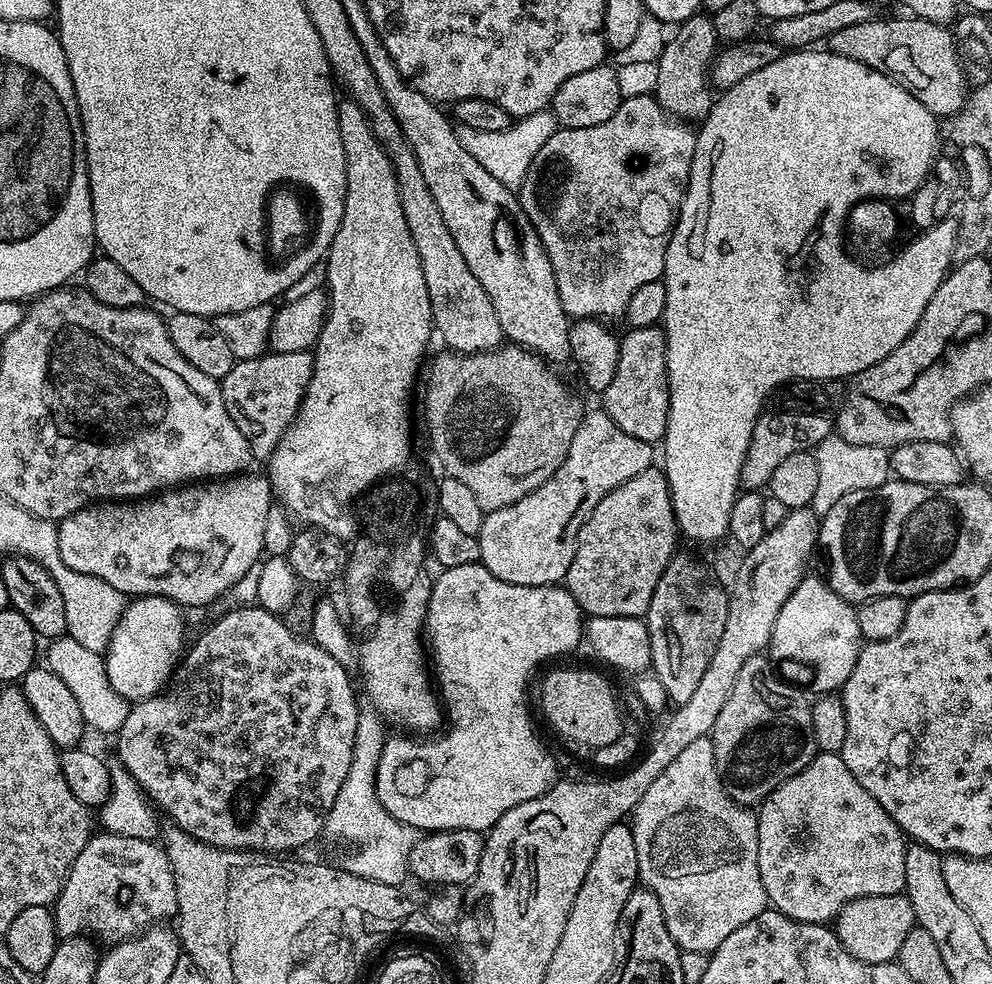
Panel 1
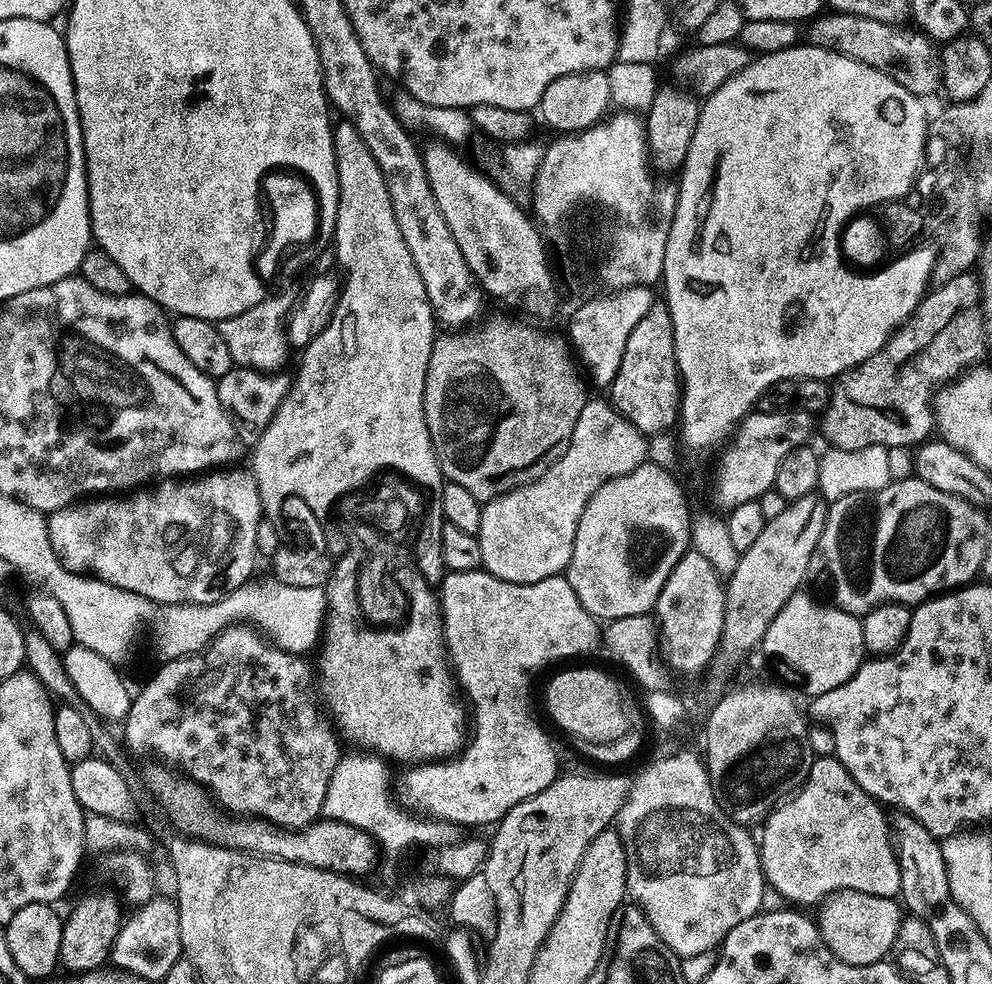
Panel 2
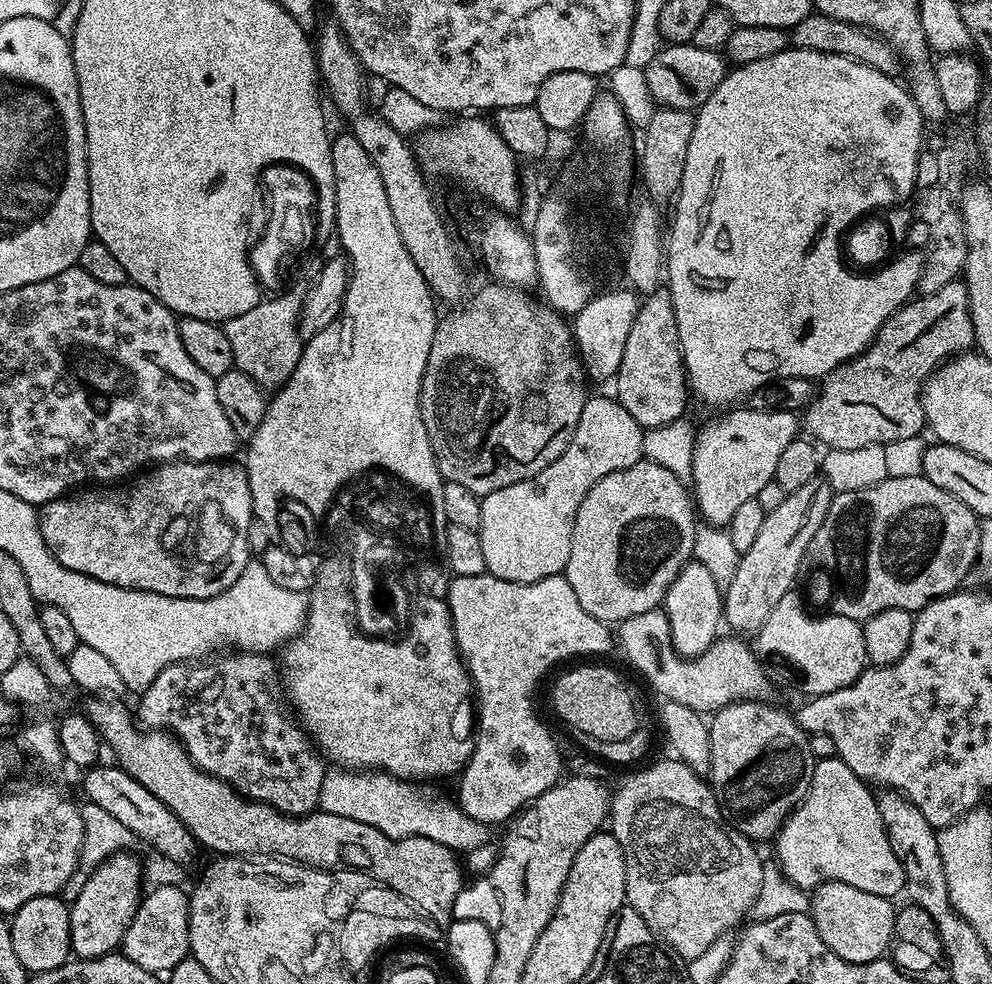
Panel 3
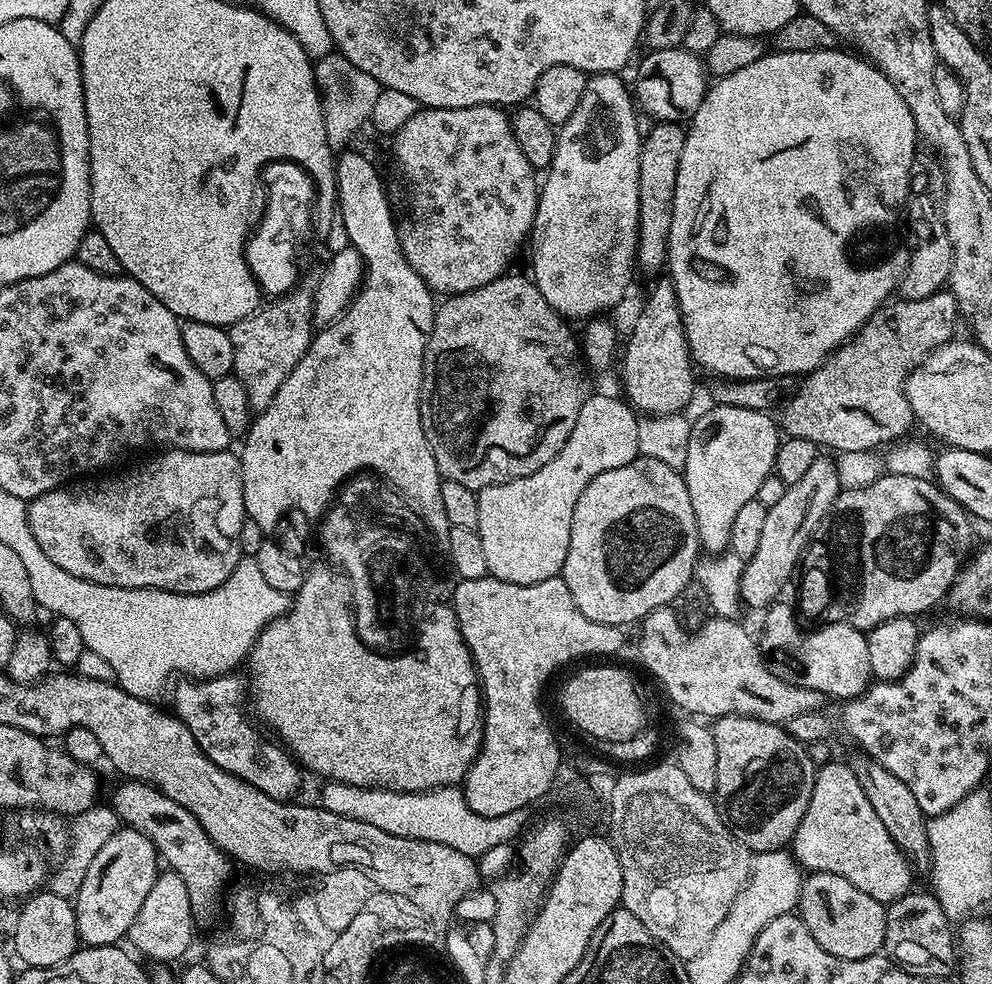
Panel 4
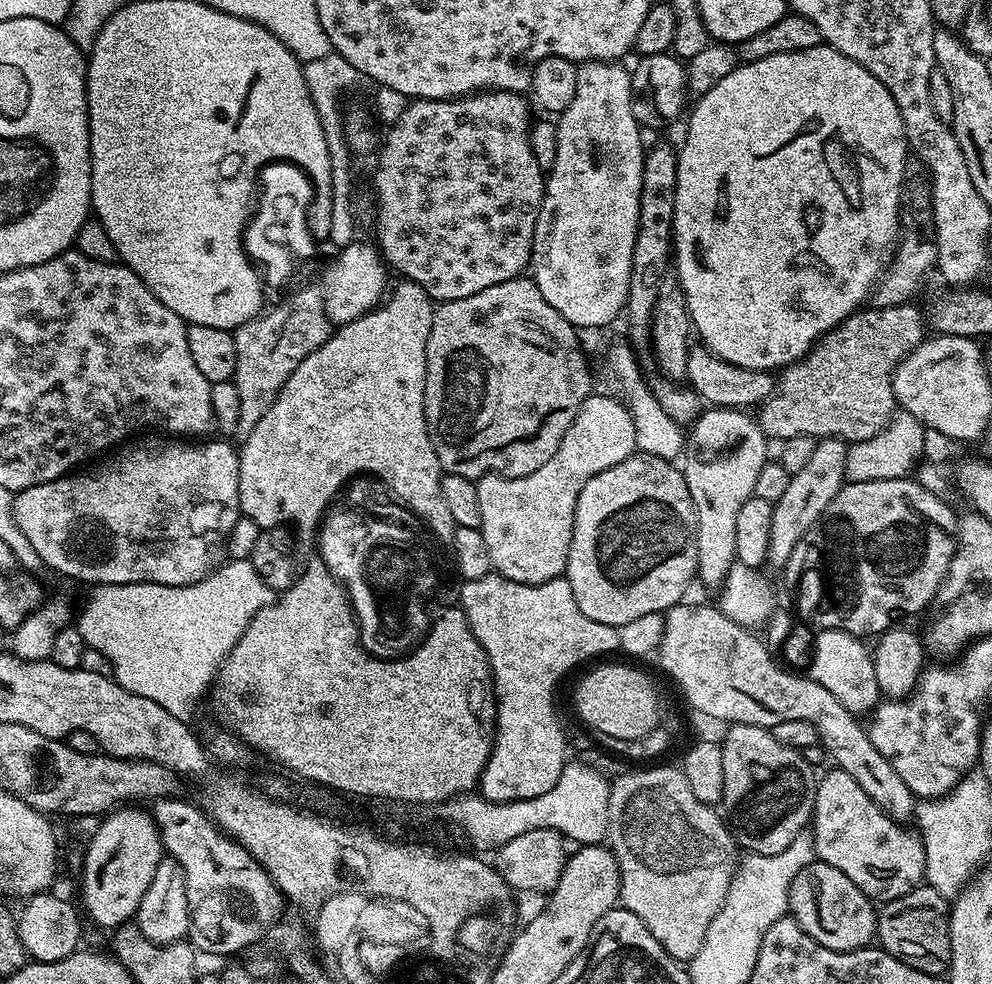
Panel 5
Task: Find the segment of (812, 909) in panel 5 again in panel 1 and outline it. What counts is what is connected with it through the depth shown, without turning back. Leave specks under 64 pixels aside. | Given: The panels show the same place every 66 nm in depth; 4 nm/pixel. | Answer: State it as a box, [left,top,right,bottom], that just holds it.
[834,896,917,964]

